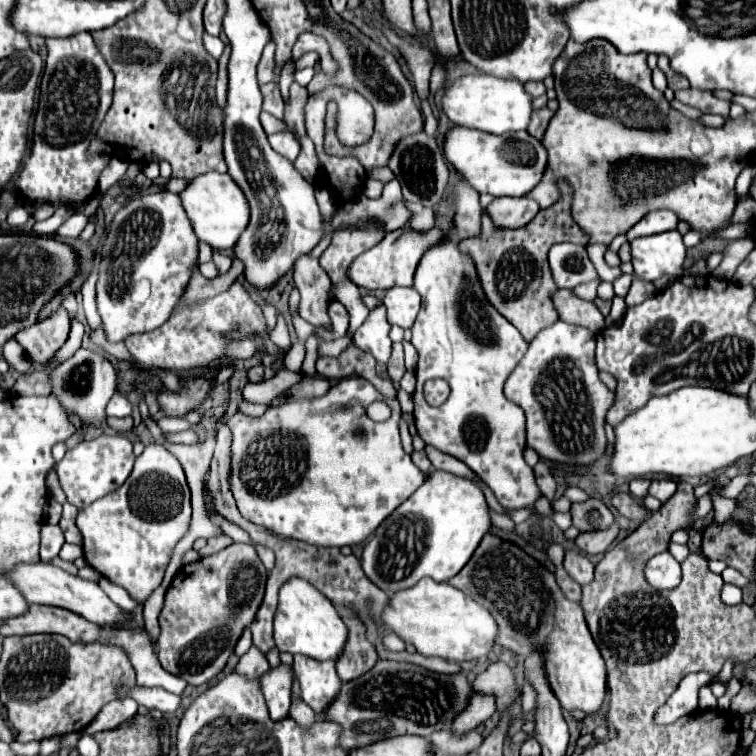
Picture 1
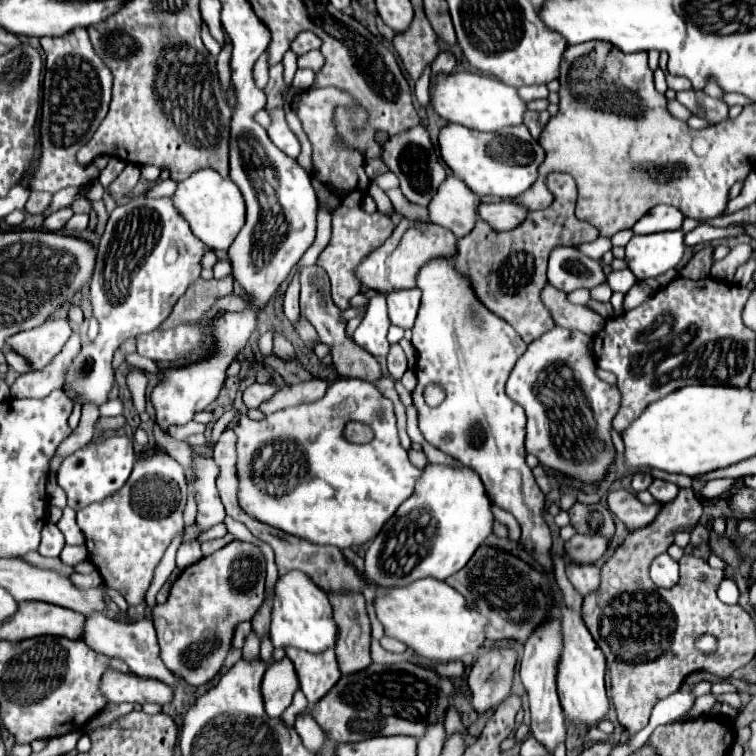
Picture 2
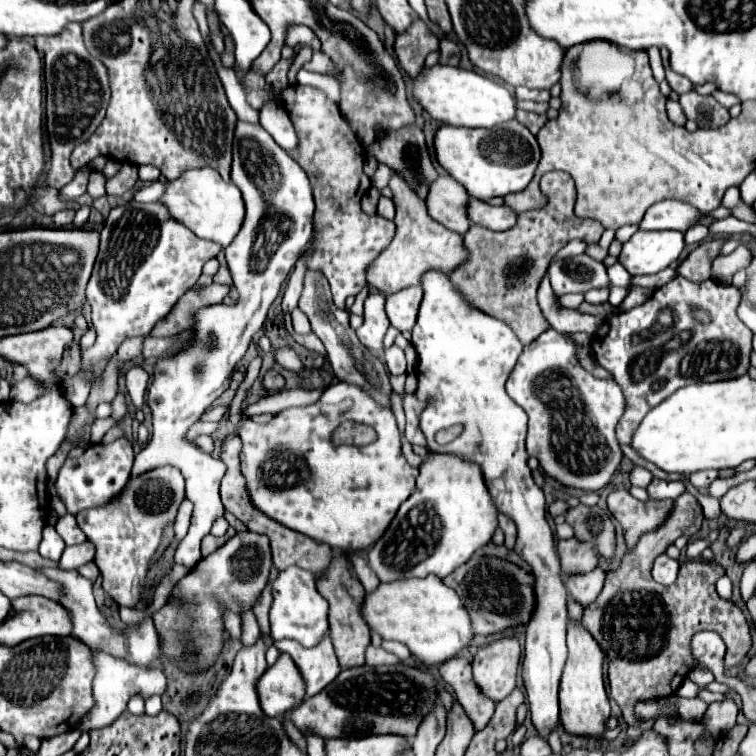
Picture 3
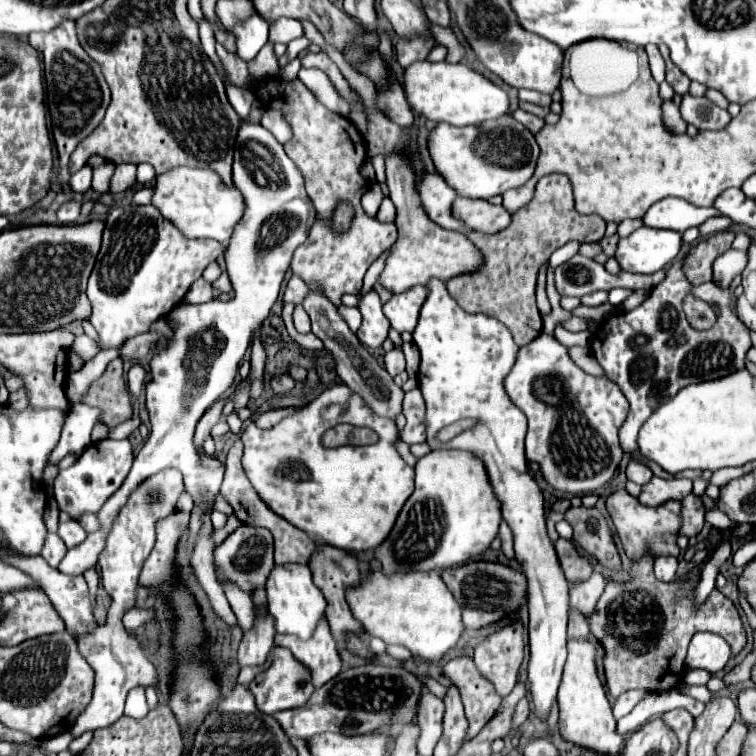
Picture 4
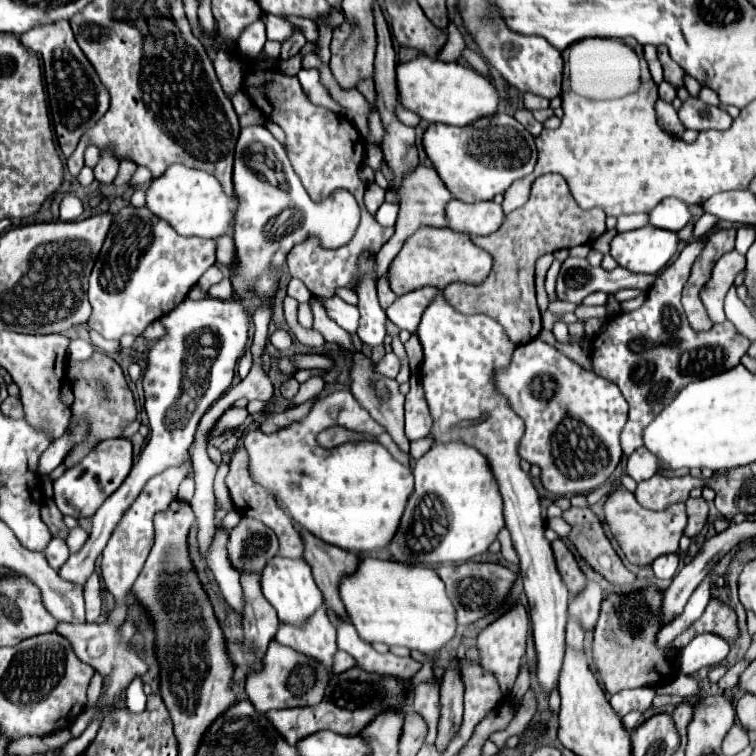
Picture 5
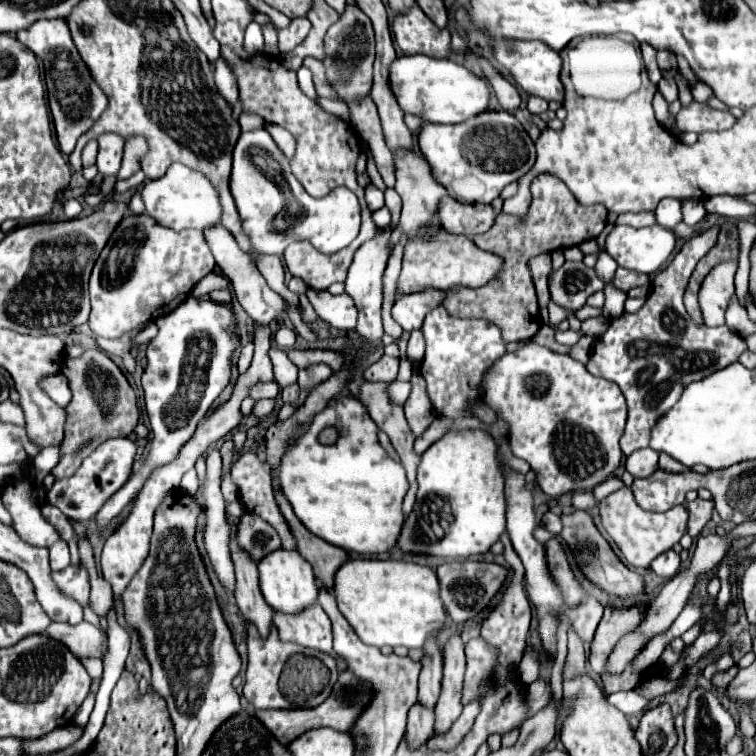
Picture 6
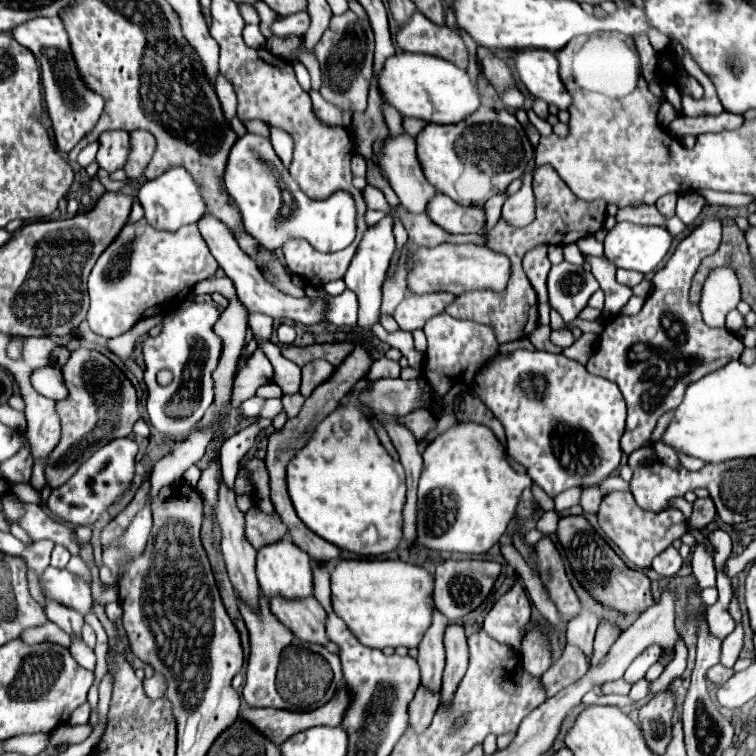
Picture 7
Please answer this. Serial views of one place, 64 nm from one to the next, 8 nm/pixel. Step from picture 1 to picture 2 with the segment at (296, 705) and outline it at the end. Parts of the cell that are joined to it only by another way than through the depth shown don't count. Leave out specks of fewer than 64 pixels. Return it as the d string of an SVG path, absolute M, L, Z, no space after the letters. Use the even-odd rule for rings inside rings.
M304 708L298 716L296 716L296 732L302 736L302 740L306 742L306 746L310 750L318 750L324 742L324 734L322 734L322 728L316 724L316 720L312 718L312 712L310 708Z

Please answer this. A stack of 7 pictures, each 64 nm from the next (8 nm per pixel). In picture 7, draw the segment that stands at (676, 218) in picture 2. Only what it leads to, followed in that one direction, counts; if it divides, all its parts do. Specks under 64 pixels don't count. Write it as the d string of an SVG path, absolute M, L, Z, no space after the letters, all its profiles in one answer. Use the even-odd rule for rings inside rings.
M666 194L666 196L662 196L658 202L656 202L656 208L658 208L658 212L662 214L662 216L666 216L668 220L672 218L672 216L676 216L676 194Z

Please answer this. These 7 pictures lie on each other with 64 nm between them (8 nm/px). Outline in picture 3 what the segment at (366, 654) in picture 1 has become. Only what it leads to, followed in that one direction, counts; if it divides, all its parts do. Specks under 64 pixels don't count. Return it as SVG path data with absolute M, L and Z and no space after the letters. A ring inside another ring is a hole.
M346 554L336 556L336 560L330 564L330 572L326 572L324 580L320 578L316 582L318 592L328 600L330 604L330 638L338 656L338 662L342 668L354 668L364 666L366 658L364 652L370 644L370 626L362 616L362 604L364 604L364 588L362 584L352 576L350 562Z

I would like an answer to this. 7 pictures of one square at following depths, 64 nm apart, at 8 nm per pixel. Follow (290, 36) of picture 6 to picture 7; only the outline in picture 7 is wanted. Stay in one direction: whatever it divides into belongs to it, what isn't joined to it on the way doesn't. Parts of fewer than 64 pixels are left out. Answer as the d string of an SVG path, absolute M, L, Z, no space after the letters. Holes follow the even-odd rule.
M298 12L298 14L292 14L288 18L284 18L282 22L274 22L272 24L272 32L280 38L286 38L286 36L296 36L296 38L302 38L306 34L310 26L310 18L306 12Z

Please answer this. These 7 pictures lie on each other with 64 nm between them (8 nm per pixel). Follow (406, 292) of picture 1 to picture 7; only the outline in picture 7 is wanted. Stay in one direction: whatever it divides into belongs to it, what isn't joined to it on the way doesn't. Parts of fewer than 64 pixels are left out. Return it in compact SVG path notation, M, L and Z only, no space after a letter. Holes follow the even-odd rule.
M434 292L434 294L410 294L406 296L398 308L394 310L394 320L398 322L400 330L412 332L416 328L424 328L426 320L446 308L454 300L448 292Z

